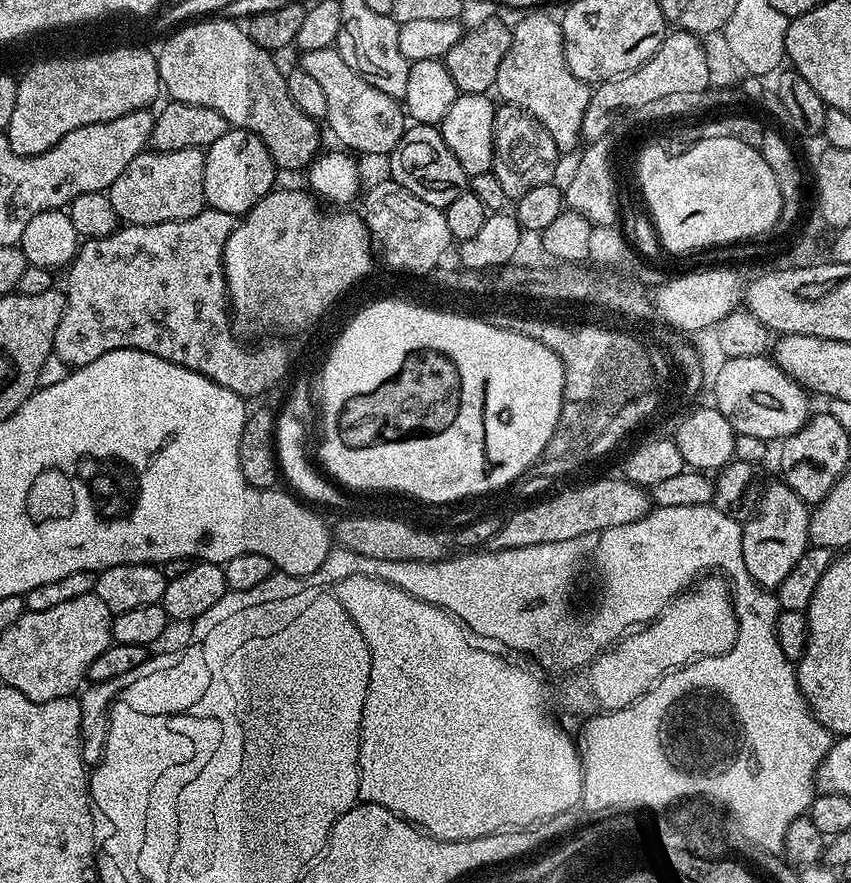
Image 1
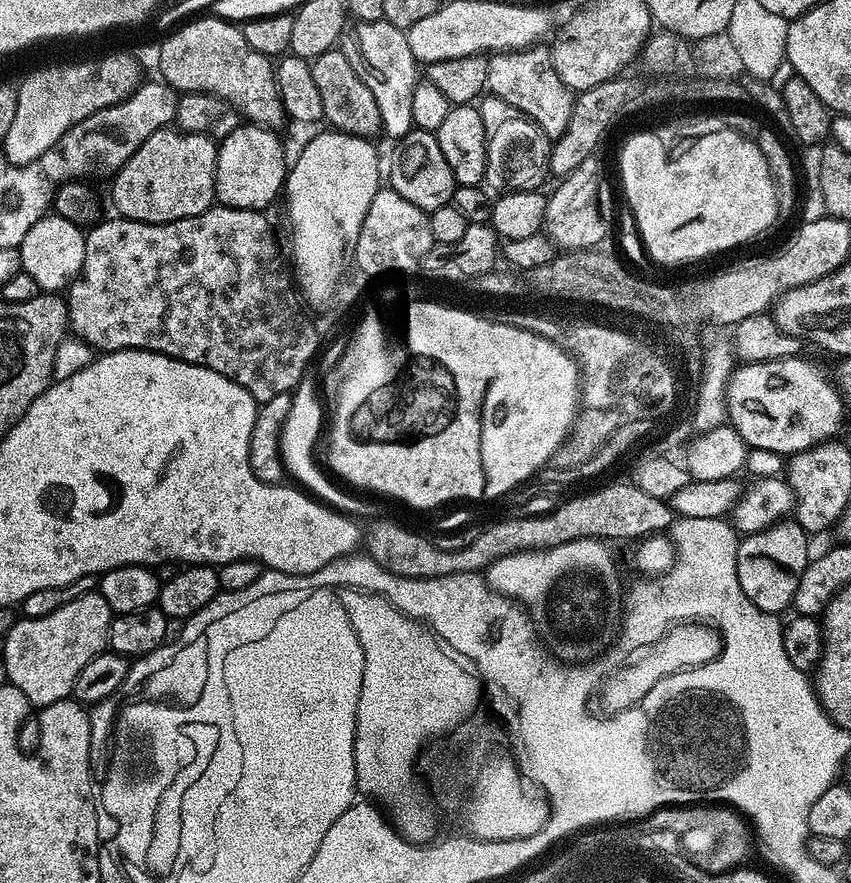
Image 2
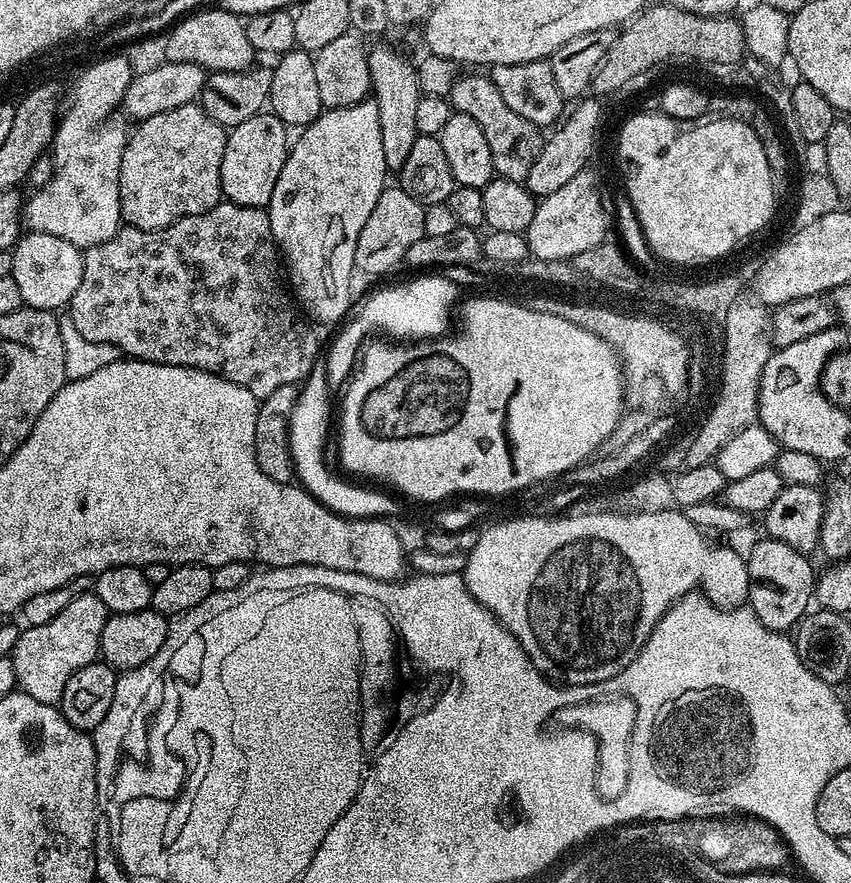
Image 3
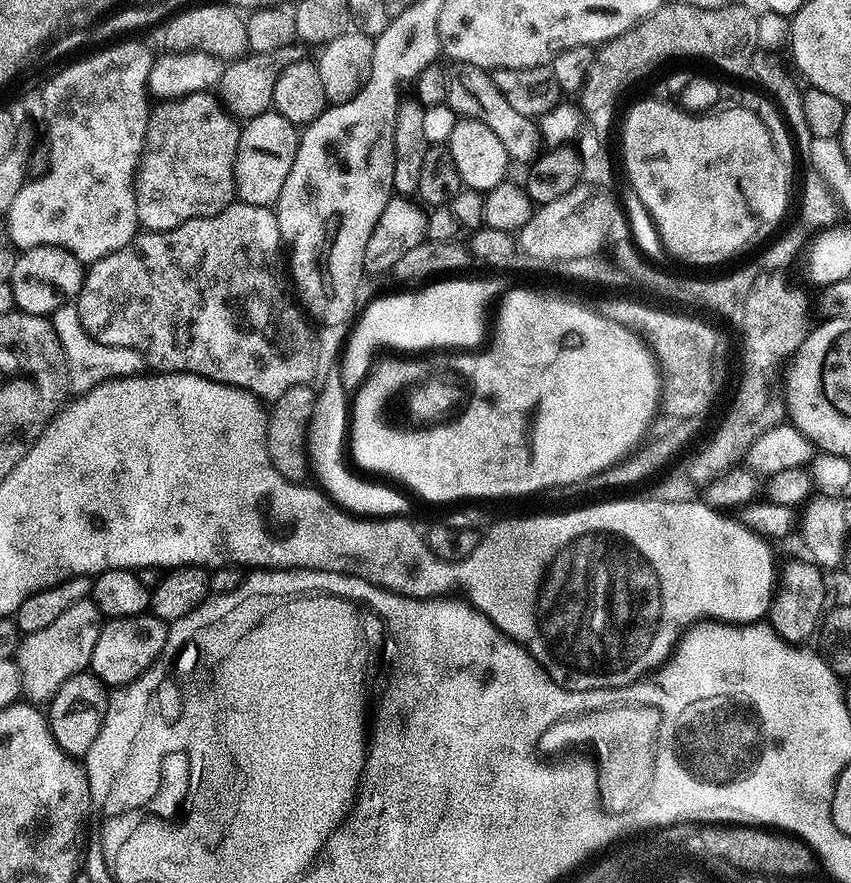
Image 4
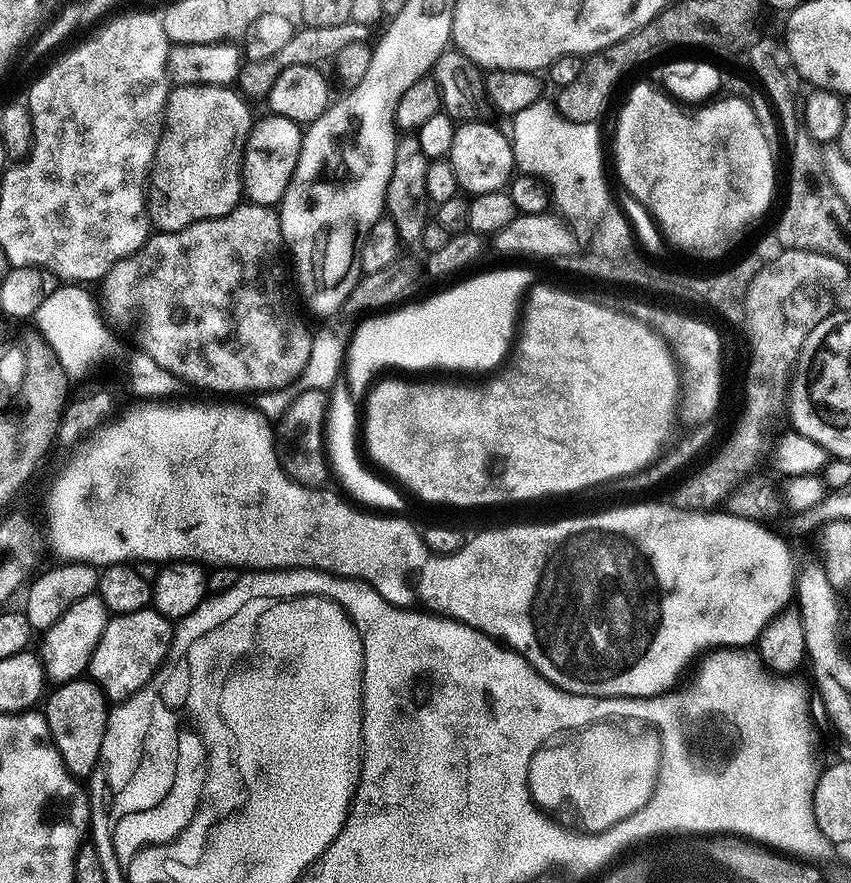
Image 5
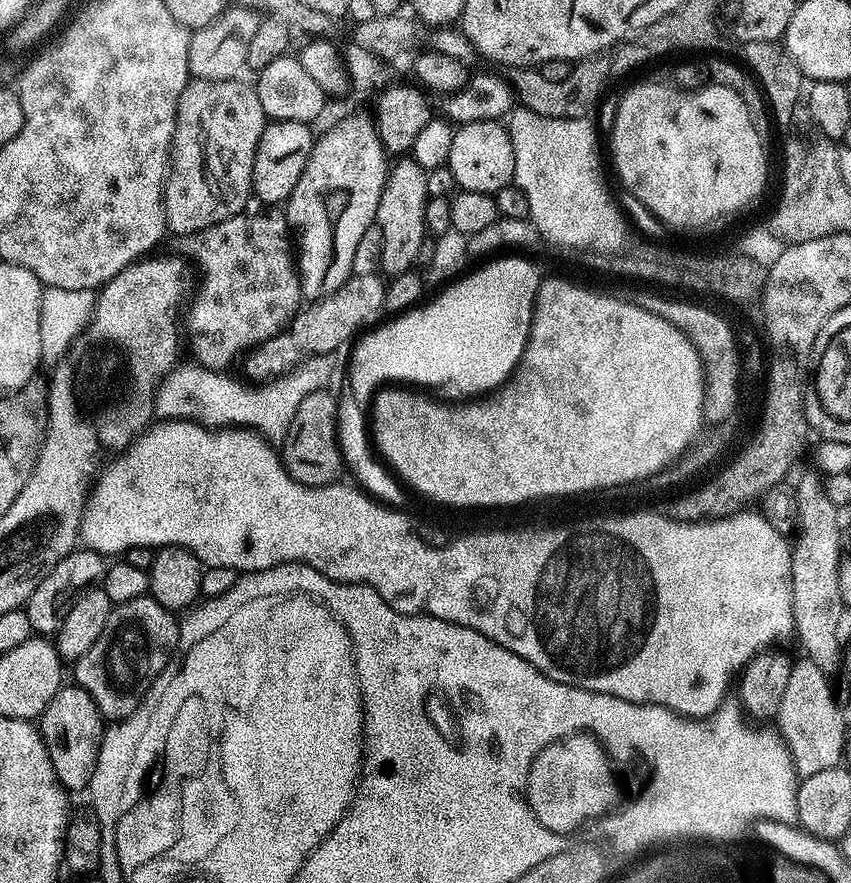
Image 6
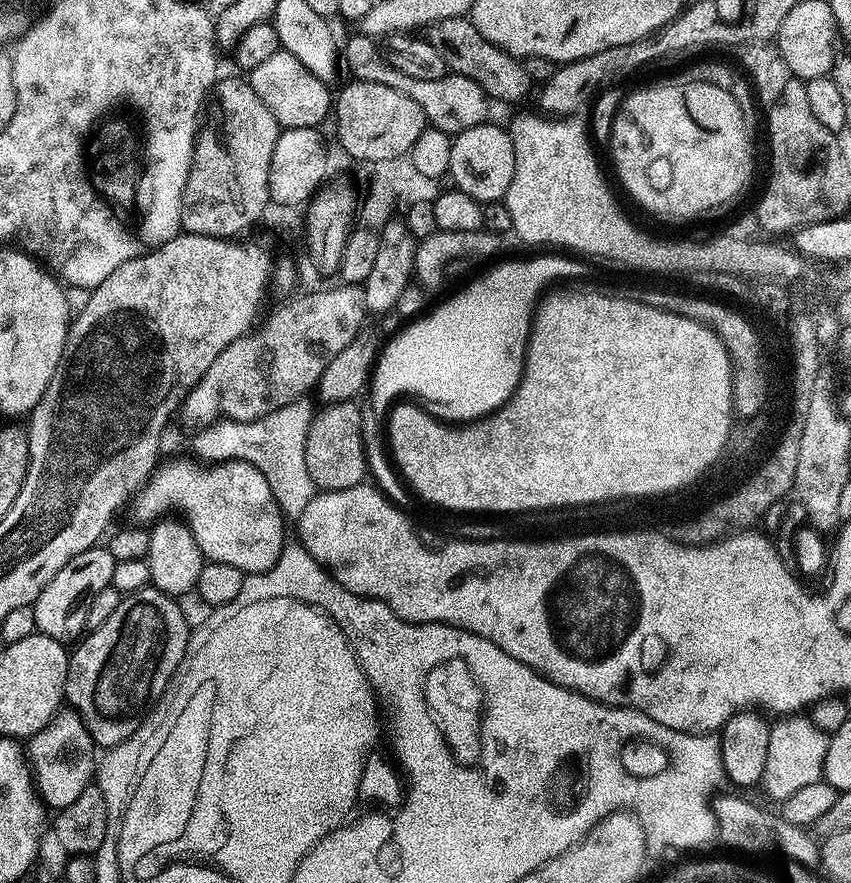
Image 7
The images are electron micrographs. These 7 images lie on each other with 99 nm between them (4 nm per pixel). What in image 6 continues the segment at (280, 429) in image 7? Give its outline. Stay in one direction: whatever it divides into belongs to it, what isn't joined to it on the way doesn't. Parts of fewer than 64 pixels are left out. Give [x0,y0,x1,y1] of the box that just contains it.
[156,356,332,434]

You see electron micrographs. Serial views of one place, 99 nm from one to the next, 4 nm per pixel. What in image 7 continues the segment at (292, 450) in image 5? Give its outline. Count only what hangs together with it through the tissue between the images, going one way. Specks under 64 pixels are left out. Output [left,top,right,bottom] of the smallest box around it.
[304,399,368,492]

